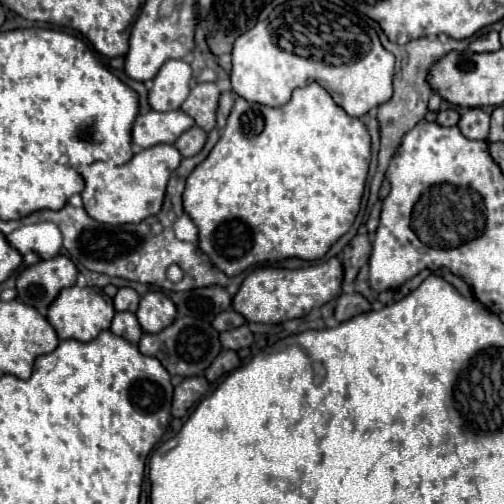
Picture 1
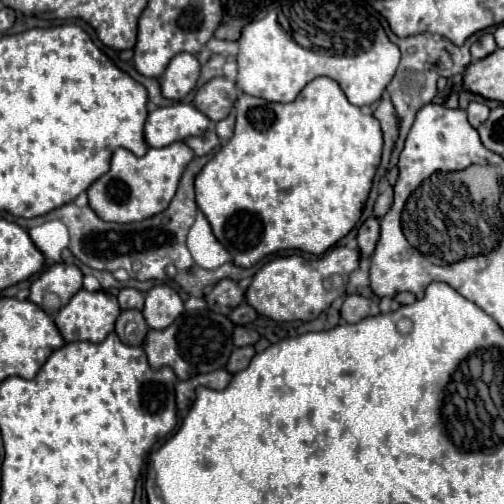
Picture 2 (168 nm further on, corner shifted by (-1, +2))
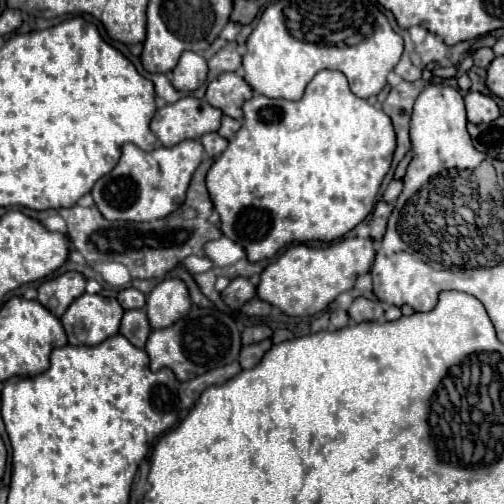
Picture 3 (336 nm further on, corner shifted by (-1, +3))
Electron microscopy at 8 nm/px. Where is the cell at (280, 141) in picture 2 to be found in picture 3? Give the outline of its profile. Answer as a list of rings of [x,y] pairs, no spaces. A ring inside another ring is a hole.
[[[321,70],[305,88],[301,100],[273,100],[255,94],[243,104],[243,126],[207,172],[207,192],[221,218],[221,232],[245,248],[249,262],[275,256],[291,242],[333,242],[355,228],[371,210],[387,174],[395,132],[389,116],[369,100],[357,98],[341,72]]]

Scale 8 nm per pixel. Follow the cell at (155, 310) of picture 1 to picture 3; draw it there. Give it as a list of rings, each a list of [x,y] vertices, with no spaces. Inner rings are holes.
[[[177,278],[163,280],[147,296],[147,316],[151,328],[167,328],[189,312],[191,300],[185,284]]]

